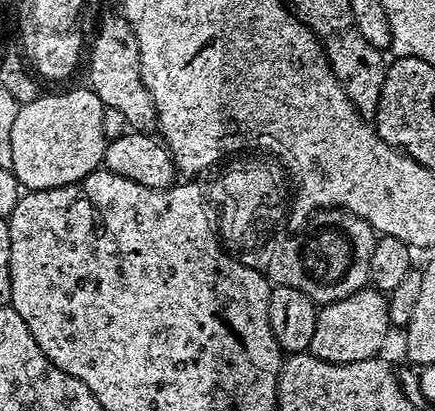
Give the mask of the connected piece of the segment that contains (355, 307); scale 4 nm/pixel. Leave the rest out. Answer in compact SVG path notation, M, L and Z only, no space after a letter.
M377 287L358 289L344 299L319 308L309 352L326 361L359 361L376 357L383 352L386 332L391 332L391 329L387 294Z

